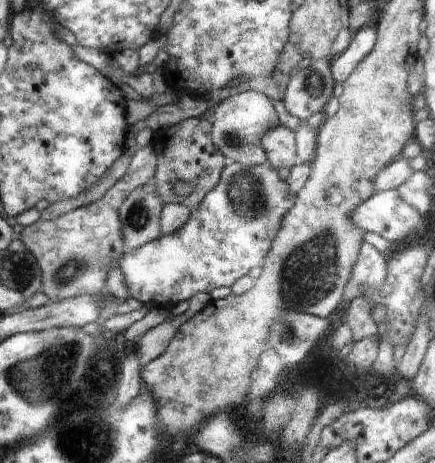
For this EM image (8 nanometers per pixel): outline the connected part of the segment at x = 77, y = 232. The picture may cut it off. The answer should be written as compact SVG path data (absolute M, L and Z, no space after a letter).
M152 144L136 148L125 173L111 186L111 189L107 189L101 199L89 205L75 208L56 219L44 220L40 218L35 223L24 227L19 238L35 256L39 264L43 275L41 291L45 293L49 301L58 302L77 296L100 294L105 290L109 269L115 263L119 265L121 255L123 255L123 251L126 251L126 248L123 247L123 241L121 241L123 231L121 231L121 221L119 221L119 207L133 190L153 181L158 161L158 156L155 154Z

